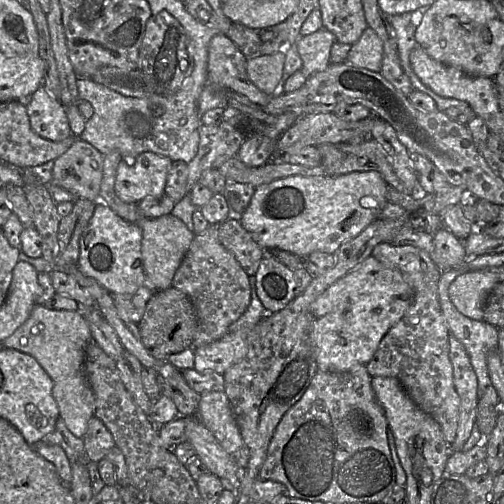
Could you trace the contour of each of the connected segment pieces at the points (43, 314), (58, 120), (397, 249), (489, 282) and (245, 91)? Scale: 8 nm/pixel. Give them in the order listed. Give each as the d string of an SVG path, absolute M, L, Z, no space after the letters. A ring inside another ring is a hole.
M36 304L29 318L2 342L6 349L31 355L47 372L53 381L52 395L58 406L59 418L73 435L81 439L94 416L95 397L84 372L85 351L91 341L92 333L80 305L78 311L58 311Z
M44 85L39 87L29 99L20 102L26 106L32 130L40 137L53 142L62 142L73 135L64 105L52 96Z
M381 242L373 248L371 255L387 267L399 270L413 288L414 297L405 315L383 337L372 359L365 365L366 369L372 377L398 379L408 397L440 425L443 437L450 445L456 437L460 398L453 383L448 328L438 299L441 271L426 251L410 245Z
M486 270L465 272L450 284L450 300L461 314L473 320L483 320L489 293L498 282L495 274Z
M219 33L208 46L208 83L234 91L259 106L265 106L273 95L259 90L248 78L247 57L234 42Z

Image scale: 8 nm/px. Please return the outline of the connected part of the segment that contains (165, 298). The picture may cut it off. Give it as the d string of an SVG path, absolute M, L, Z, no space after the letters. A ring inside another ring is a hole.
M171 286L155 292L149 299L143 317L138 324L142 343L147 351L160 361L189 348L197 329L196 312L190 298Z

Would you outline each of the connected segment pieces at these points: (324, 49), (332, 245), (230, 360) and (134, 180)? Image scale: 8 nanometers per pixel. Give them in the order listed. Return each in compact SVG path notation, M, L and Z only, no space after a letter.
M324 28L312 34L300 36L295 45L302 59L303 73L310 76L324 71L330 64L330 50L335 42L333 33Z
M354 171L339 176L289 176L255 188L240 223L263 249L285 250L297 255L315 251L334 254L346 241L359 235L376 220L387 200L388 184L375 171Z
M228 331L221 339L196 348L194 369L198 372L214 371L224 376L225 371L245 355L250 331Z
M153 152L135 159L122 159L118 165L115 192L126 203L139 203L148 196L165 193L167 174L173 160Z

